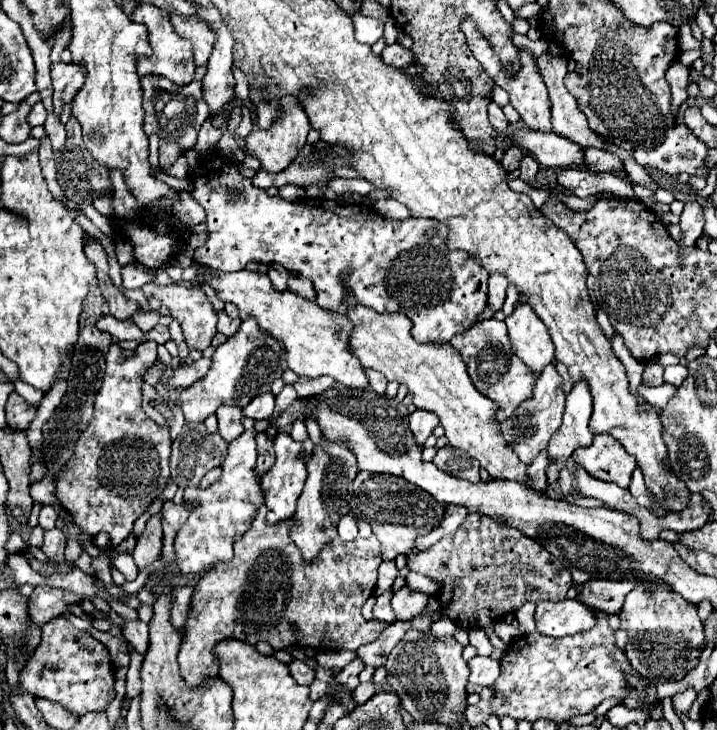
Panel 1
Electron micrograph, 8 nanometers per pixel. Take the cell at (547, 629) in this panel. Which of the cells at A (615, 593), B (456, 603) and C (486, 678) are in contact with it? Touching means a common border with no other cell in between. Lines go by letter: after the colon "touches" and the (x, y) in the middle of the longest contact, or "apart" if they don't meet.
A: touches (586, 604)
B: touches (551, 600)
C: apart

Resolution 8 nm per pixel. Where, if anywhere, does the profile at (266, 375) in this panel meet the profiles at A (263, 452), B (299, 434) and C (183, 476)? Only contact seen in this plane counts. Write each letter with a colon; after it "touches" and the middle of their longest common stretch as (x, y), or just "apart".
A: apart
B: apart
C: touches (194, 422)

